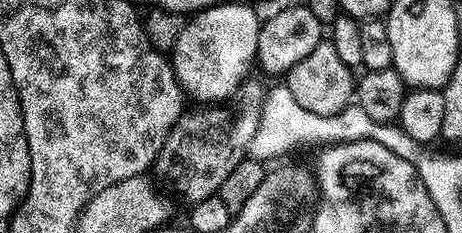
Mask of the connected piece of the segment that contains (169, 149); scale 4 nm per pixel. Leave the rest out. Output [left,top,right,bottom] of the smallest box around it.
[154,105,260,203]

